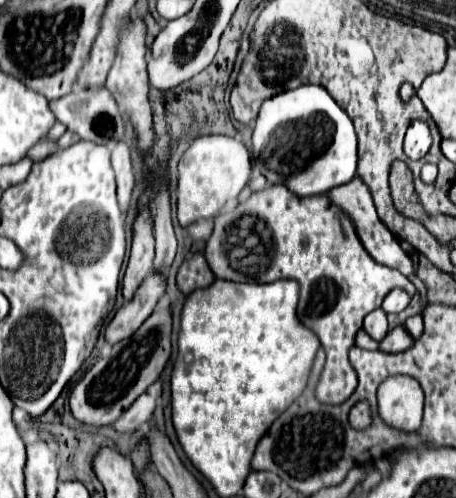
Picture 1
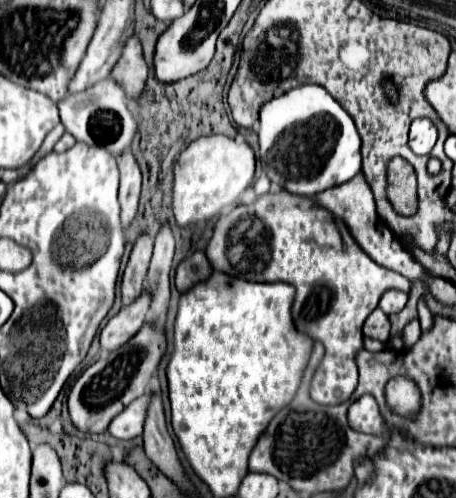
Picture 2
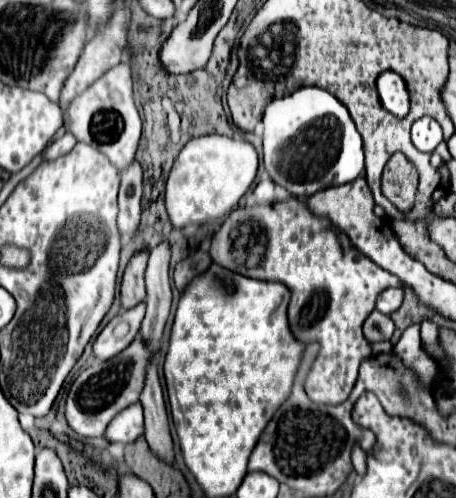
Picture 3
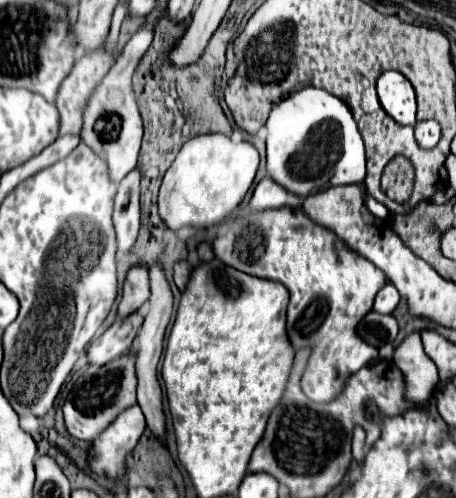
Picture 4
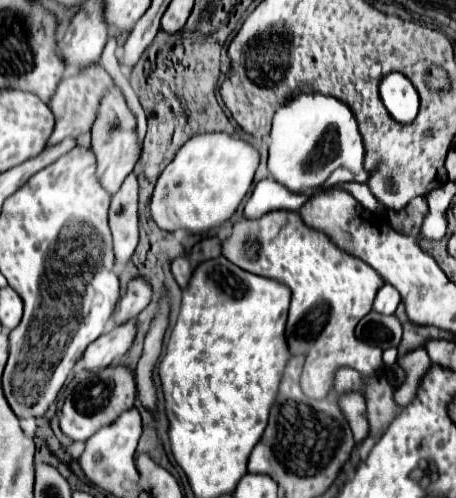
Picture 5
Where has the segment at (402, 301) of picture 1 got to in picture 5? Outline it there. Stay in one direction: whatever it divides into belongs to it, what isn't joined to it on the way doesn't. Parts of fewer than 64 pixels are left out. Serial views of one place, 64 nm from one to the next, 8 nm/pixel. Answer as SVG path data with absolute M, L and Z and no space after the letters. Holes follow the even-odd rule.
M384 284L378 294L376 294L376 300L374 300L374 310L380 312L380 314L394 314L394 310L398 308L400 304L400 294L394 286L390 284Z

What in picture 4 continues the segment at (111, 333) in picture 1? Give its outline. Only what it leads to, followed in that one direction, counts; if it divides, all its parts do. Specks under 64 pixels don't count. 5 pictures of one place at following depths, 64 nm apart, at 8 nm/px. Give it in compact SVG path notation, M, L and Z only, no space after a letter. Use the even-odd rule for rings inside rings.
M132 312L130 316L116 320L98 340L94 338L88 348L90 364L104 366L106 362L126 354L138 334L138 328L142 326L142 320L144 316L140 312Z

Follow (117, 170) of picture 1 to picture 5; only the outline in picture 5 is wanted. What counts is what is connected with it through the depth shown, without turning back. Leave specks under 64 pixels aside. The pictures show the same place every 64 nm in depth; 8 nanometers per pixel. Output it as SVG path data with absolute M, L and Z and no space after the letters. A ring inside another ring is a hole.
M134 172L112 196L110 228L114 236L116 270L120 270L132 258L138 244L138 180Z

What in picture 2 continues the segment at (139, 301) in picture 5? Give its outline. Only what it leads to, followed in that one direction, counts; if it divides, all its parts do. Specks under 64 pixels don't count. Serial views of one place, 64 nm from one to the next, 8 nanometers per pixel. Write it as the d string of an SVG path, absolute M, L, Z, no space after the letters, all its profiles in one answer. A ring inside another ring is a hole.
M142 234L130 254L130 260L126 264L124 276L122 276L122 304L130 304L136 296L140 296L144 292L144 278L148 272L148 264L152 258L152 244L154 240L146 234Z

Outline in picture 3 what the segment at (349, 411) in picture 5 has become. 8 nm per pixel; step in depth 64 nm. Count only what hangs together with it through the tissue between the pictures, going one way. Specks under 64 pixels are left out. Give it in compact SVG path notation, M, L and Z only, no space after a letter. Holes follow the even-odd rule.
M358 446L352 452L352 464L354 464L354 470L358 472L358 476L364 476L364 472L366 472L366 454Z

